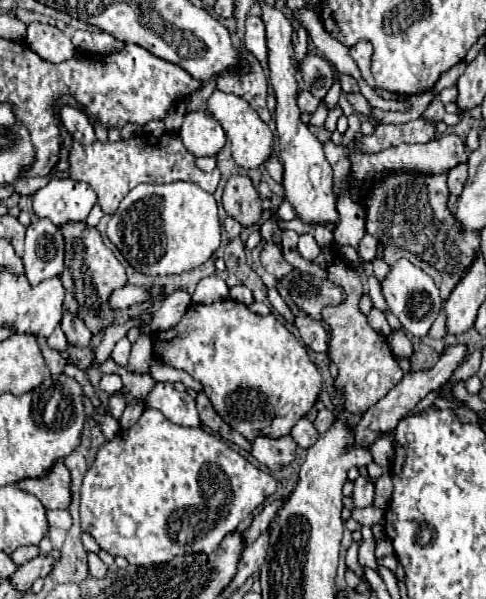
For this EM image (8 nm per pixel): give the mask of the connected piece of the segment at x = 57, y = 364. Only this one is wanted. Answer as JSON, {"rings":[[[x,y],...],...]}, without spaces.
{"rings":[[[37,336],[37,344],[39,344],[39,348],[41,348],[43,356],[45,356],[45,362],[47,362],[51,374],[53,374],[53,376],[61,374],[61,372],[63,372],[63,366],[67,364],[67,360],[61,358],[61,354],[59,354],[57,350],[51,350],[51,348],[47,346],[47,340],[45,340],[43,336]]]}

